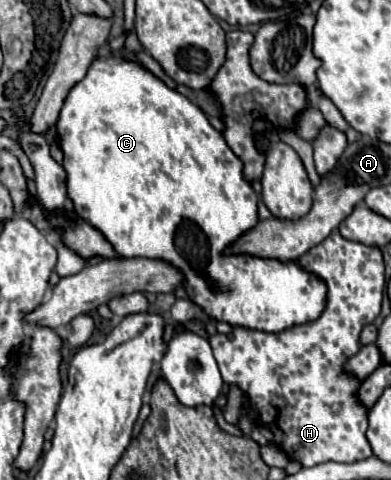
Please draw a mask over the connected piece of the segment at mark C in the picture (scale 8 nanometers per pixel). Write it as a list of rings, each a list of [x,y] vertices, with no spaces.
[[[96,56],[86,72],[86,76],[68,92],[64,106],[60,110],[58,122],[58,142],[64,152],[64,170],[66,170],[66,190],[68,196],[74,204],[74,210],[80,218],[90,222],[94,228],[98,228],[108,242],[114,246],[114,250],[124,256],[124,258],[160,258],[176,268],[182,270],[184,274],[184,288],[194,304],[198,304],[210,318],[216,322],[228,322],[230,326],[242,326],[242,328],[252,328],[252,330],[262,330],[262,332],[282,332],[286,328],[292,328],[296,324],[312,322],[316,320],[326,304],[326,284],[316,278],[314,274],[308,274],[302,270],[294,260],[292,262],[280,262],[280,260],[264,260],[264,258],[254,258],[254,256],[224,256],[224,248],[230,246],[242,232],[248,232],[258,224],[258,196],[254,194],[250,182],[242,176],[242,162],[234,152],[228,148],[224,136],[212,128],[204,112],[192,104],[186,96],[176,92],[174,88],[168,88],[160,78],[156,78],[150,70],[140,66],[138,62],[116,58],[116,56]]]

